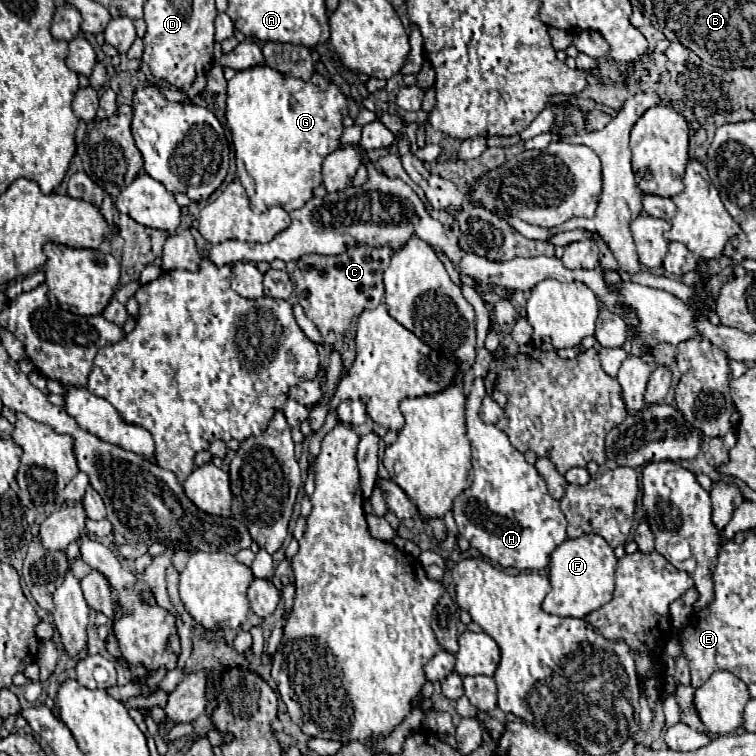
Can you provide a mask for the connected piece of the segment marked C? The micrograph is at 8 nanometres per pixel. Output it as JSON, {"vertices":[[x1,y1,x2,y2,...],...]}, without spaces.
{"vertices":[[352,245,340,255,304,255,296,261,294,269,294,293,296,303,302,305,306,317,320,331,324,345,334,345,342,341,352,317,360,315,366,309,376,309,384,297,382,275,390,265,392,247,368,247]]}

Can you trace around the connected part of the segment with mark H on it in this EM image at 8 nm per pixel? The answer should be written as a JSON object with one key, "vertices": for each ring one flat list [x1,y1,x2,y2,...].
{"vertices":[[476,379,466,401,466,427,472,443,474,481,454,499,454,519,458,531,468,539,468,543,492,563,520,571,540,571,548,565,548,555,566,541,566,517,560,511,560,501,548,493,542,475,510,445,508,435,498,427,480,421,478,411,484,395,484,381]]}

